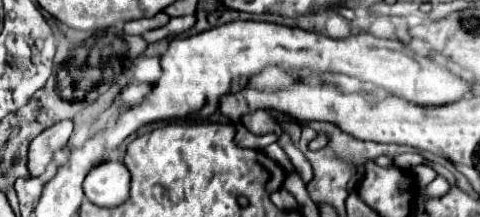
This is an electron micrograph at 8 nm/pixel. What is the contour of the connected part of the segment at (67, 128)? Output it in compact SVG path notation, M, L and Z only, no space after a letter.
M59 122L57 126L41 132L31 142L31 146L29 146L29 164L27 164L31 178L39 178L45 172L53 154L67 144L71 132L73 132L71 122Z

